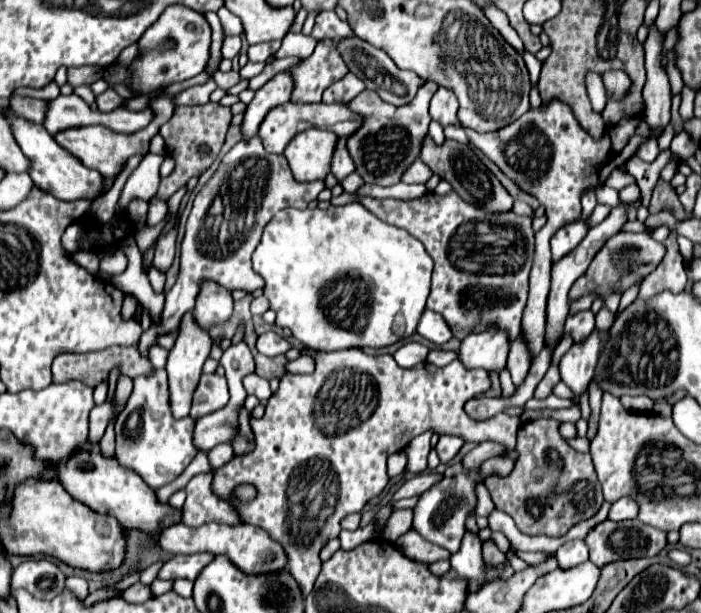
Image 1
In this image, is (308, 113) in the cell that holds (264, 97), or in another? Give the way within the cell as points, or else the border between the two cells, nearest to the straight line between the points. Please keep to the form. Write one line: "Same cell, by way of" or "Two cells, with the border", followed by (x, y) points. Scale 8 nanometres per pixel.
Two cells, with the border (258, 135), (261, 122), (263, 122), (265, 116), (271, 110), (290, 101)

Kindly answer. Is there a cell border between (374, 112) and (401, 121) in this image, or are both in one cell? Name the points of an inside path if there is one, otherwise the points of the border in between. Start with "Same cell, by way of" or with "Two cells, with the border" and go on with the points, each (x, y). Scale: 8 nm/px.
Same cell, by way of (388, 121)

